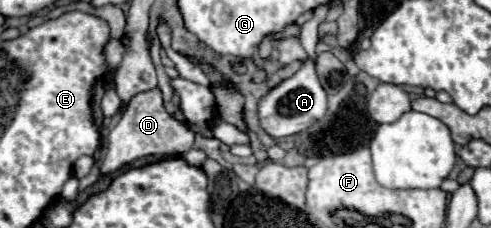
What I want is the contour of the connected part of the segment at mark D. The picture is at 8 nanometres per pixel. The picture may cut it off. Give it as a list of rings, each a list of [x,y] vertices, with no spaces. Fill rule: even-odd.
[[[151,89],[151,91],[135,95],[129,101],[129,107],[125,109],[121,121],[109,133],[107,155],[101,161],[99,169],[101,169],[101,175],[109,175],[109,173],[121,169],[123,165],[129,165],[141,157],[149,157],[149,155],[153,155],[153,157],[175,157],[175,155],[189,151],[193,147],[193,141],[195,141],[195,133],[191,133],[183,123],[175,121],[163,107],[161,91]]]

